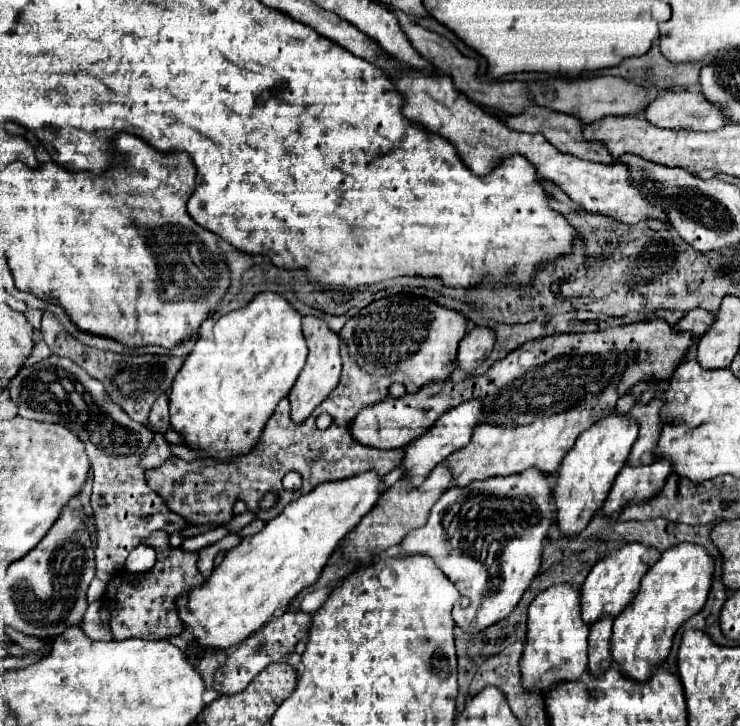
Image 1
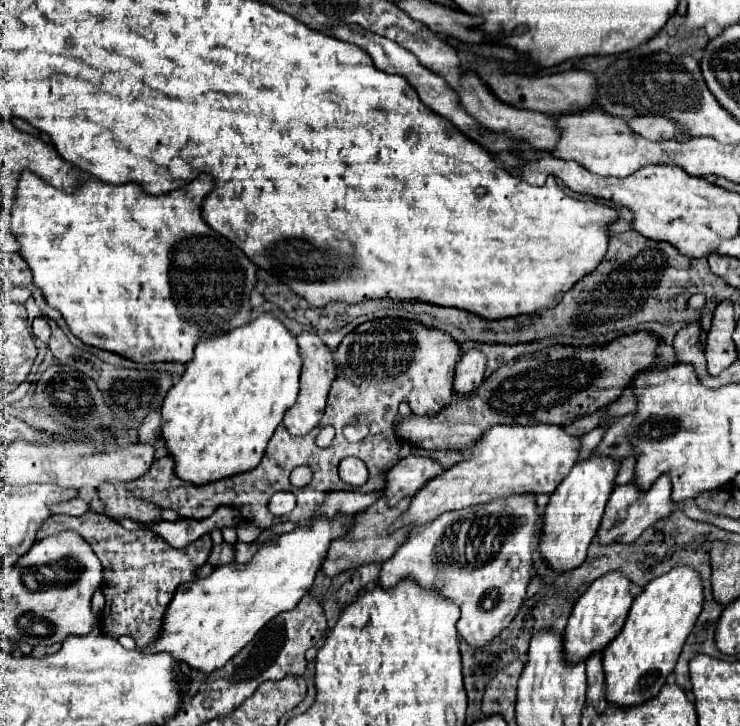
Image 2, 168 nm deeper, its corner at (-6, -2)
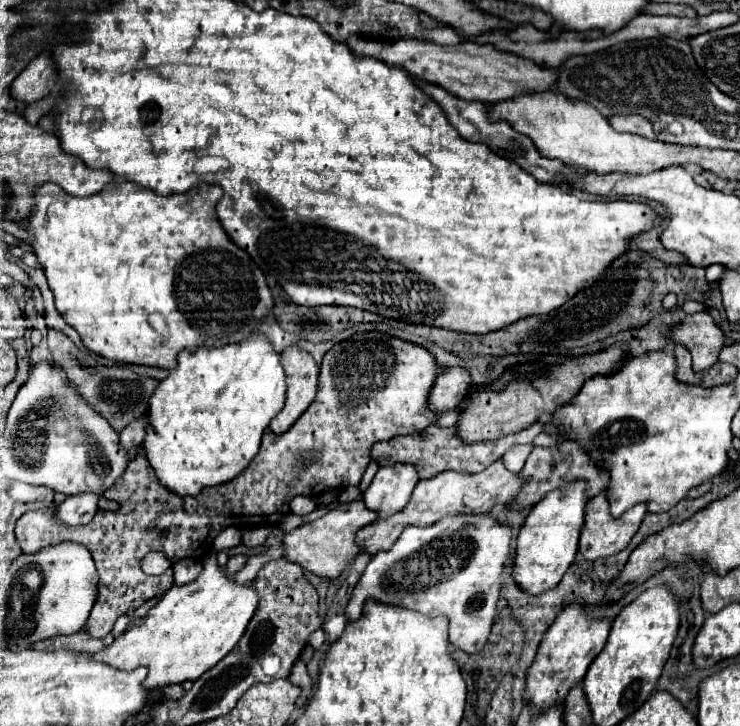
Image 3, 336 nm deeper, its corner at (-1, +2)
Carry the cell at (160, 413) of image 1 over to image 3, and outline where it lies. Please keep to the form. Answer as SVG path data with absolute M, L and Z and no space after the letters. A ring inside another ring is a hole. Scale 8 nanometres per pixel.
M135 420L131 424L127 424L121 434L119 434L119 444L125 448L125 450L131 450L135 446L139 446L145 438L145 426L143 426L143 420Z

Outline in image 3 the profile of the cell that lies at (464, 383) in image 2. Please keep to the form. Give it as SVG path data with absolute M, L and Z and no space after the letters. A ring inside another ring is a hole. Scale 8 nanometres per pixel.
M459 366L447 368L437 374L435 386L431 388L427 402L431 402L431 410L435 410L437 416L447 410L455 410L463 404L469 386L471 386L471 376L465 368Z

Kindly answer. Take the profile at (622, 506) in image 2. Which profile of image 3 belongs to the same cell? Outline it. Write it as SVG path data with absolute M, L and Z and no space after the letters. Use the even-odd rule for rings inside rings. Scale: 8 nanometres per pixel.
M601 492L595 498L591 498L587 502L587 514L583 518L583 530L579 536L579 552L583 558L587 560L595 560L595 558L607 558L611 554L617 554L619 550L623 550L631 538L635 536L635 532L639 530L639 524L645 516L645 504L637 504L631 510L627 510L621 518L613 518L609 512L609 502L607 502L607 494Z

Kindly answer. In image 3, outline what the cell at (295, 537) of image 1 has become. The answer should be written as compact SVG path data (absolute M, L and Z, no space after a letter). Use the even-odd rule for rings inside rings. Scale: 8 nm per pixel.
M211 554L195 582L167 590L157 606L153 606L143 618L133 620L133 626L129 624L111 646L95 652L93 658L117 670L147 666L147 690L183 684L185 680L195 682L199 674L205 674L215 666L215 662L231 652L247 628L255 608L257 590L251 584L235 584L225 570L219 570L217 556Z

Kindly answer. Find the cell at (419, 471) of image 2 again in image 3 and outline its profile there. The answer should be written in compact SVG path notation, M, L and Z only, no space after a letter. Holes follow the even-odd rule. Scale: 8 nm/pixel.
M397 464L379 468L373 482L363 492L363 502L369 510L377 512L379 518L389 518L407 504L417 480L415 466Z

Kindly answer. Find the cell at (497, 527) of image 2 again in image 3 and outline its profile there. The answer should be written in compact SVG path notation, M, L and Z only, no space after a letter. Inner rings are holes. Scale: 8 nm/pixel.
M487 514L449 516L427 528L407 526L401 538L391 546L391 550L377 554L367 564L347 604L345 610L347 622L353 622L361 616L361 608L367 600L379 600L381 604L411 608L433 618L445 616L449 620L449 644L455 650L463 650L467 654L479 652L485 646L493 626L493 616L497 610L499 590L501 590L499 576L503 572L505 562L509 562L509 544L511 544L511 528L499 524Z

